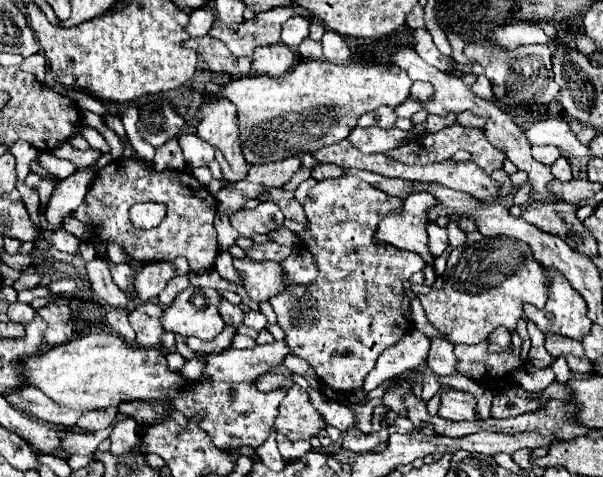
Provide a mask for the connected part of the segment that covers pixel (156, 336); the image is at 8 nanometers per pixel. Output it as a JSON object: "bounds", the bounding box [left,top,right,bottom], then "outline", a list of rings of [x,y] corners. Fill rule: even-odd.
{"bounds":[128,302,164,348],"outline":[[[142,302],[134,310],[130,310],[128,316],[130,316],[130,324],[136,332],[138,346],[162,348],[160,336],[164,332],[162,332],[162,326],[158,324],[158,312],[162,312],[162,308],[156,302]]]}

